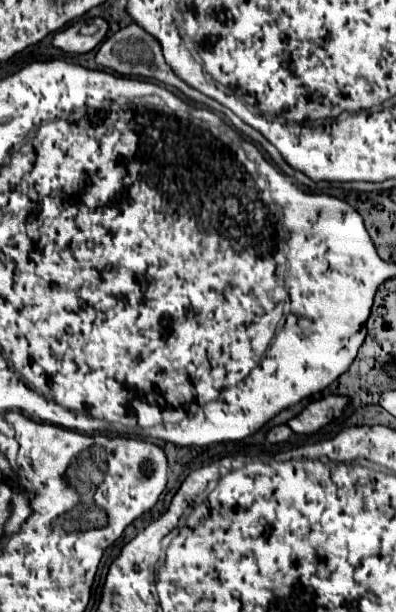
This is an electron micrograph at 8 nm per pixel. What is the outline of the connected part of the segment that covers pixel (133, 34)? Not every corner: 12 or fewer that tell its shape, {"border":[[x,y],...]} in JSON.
{"border":[[137,24],[101,44],[95,62],[123,76],[153,78],[227,116],[271,148],[261,132],[223,104],[181,82],[159,40]]}

